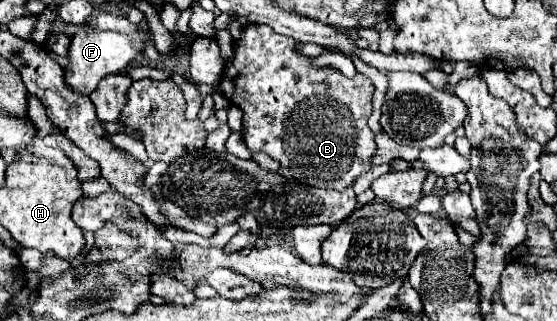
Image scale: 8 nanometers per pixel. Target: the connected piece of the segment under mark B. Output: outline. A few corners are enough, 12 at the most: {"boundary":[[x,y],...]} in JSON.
{"boundary":[[251,23],[221,77],[243,137],[309,187],[371,171],[373,85]]}

